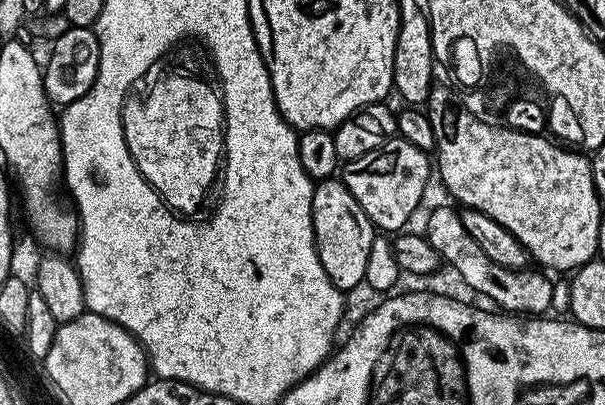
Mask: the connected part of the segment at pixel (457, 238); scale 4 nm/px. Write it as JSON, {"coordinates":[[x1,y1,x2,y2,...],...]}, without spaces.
{"coordinates":[[456,207,453,208,435,209,423,229,425,239,431,242,431,246,435,246,442,261,446,265,457,268,464,275,467,283,492,297,506,313,521,316,541,316,548,313,552,309,552,279,545,278,543,276,545,274,540,271,529,272,530,270,525,268,512,271,510,268,501,267,498,263,492,262,491,258,487,258,476,245,471,234,467,233,461,221,460,211]]}

